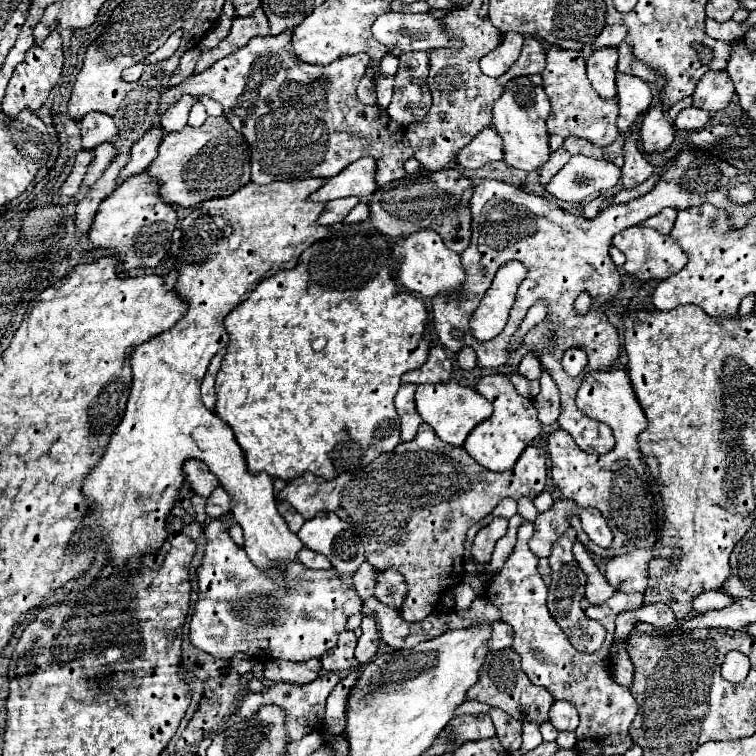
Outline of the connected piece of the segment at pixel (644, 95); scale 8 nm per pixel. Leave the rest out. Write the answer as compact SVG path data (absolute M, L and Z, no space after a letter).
M617 72L617 98L621 104L617 128L623 134L631 128L631 124L635 124L635 120L641 114L647 112L653 100L653 94L651 94L651 88L643 80Z

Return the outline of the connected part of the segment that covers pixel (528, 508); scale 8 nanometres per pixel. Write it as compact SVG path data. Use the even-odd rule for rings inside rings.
M523 496L517 504L519 504L519 514L521 514L525 520L535 522L535 518L537 518L537 514L539 514L537 508L535 508L535 504L533 504L529 498L525 498L525 496Z

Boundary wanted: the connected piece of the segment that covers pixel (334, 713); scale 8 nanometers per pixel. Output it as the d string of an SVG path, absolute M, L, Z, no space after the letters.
M359 670L351 672L347 678L343 678L331 696L327 698L327 712L325 712L325 730L331 736L341 736L343 734L343 724L345 724L345 712L347 712L347 696L351 694L351 688L355 686L355 680L359 678Z

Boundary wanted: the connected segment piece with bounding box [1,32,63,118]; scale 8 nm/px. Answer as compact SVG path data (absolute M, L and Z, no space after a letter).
M51 32L51 36L47 36L47 40L43 42L43 46L33 46L31 52L27 52L25 60L13 70L13 76L7 84L7 92L5 98L1 102L1 110L7 116L17 116L23 110L31 110L37 112L49 98L49 92L53 90L53 86L57 84L59 76L63 70L63 48L61 48L61 36L59 32Z

